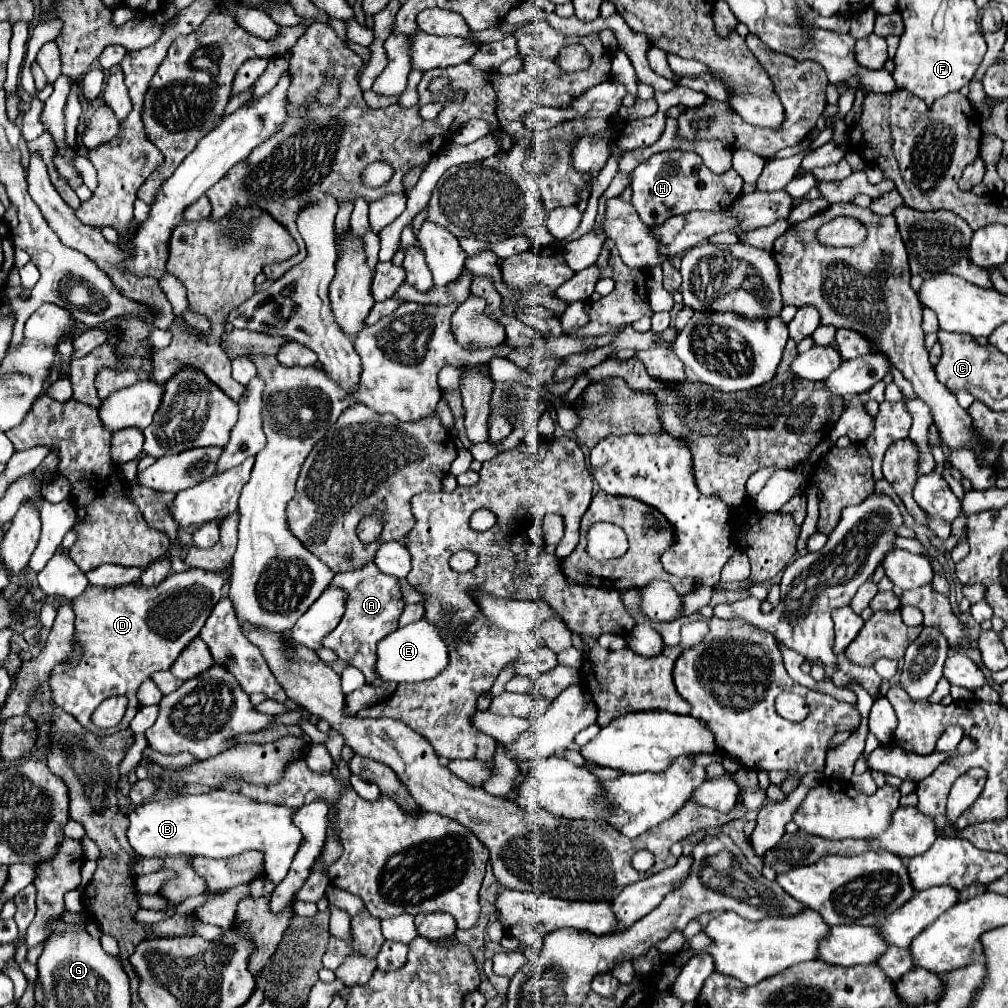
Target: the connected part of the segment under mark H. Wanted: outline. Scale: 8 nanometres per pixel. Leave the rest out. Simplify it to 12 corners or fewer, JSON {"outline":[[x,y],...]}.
{"outline":[[662,151],[632,171],[646,225],[722,211],[742,177],[694,151]]}

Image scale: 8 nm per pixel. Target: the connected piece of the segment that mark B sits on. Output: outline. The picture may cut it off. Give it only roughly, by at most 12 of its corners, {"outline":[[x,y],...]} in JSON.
{"outline":[[238,793],[162,797],[128,813],[142,857],[264,853],[280,885],[294,809]]}

